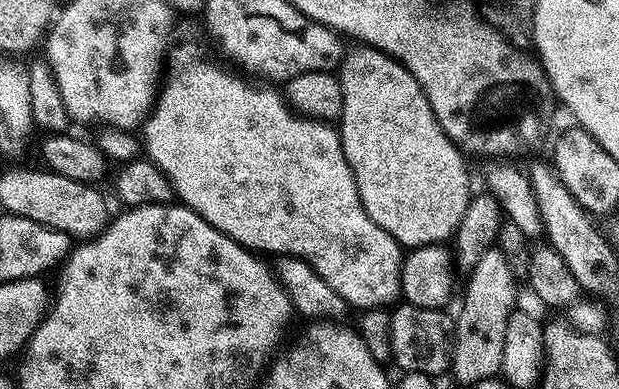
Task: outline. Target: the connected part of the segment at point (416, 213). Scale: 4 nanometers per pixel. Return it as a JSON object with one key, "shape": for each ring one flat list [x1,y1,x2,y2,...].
{"shape":[[359,45,356,48,356,51,348,50,344,54,337,68,341,93,343,94,343,114,337,130,339,132,339,140,343,142,345,161,349,161,349,169,353,169,353,177,355,178,355,184,359,190,365,213,369,213,369,217,373,217,373,221,377,221,377,225,381,225,381,229,385,229,385,233,392,235,398,241,399,246,404,249,427,247,431,243,446,244,454,236,455,230,461,225,461,217,465,217,465,209,469,205,473,194,471,179,467,176,468,160,463,152,456,147,455,142,441,129,441,125,429,105,427,94,421,89,421,85,417,85,415,78,397,60,391,58,390,55,386,55,384,51,378,51,376,47,368,47,366,45]]}

